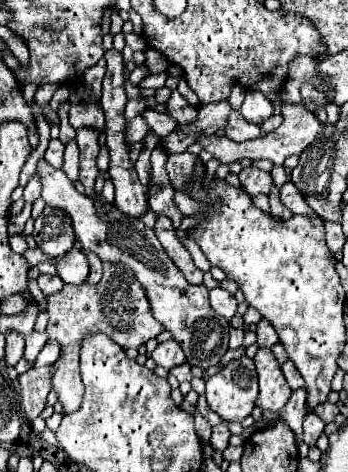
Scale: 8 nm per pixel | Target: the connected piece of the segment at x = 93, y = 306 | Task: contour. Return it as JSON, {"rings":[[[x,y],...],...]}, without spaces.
{"rings":[[[107,261],[103,263],[101,283],[65,285],[57,295],[49,295],[47,315],[49,315],[47,335],[49,339],[57,339],[63,351],[63,357],[59,357],[53,363],[55,365],[53,391],[59,393],[59,401],[63,403],[65,413],[73,413],[81,405],[83,383],[81,383],[81,371],[79,371],[79,351],[87,335],[105,333],[123,349],[129,349],[129,347],[137,349],[139,345],[147,343],[149,339],[155,339],[163,331],[161,323],[153,317],[145,289],[135,279],[135,275],[121,263],[107,263]]]}

